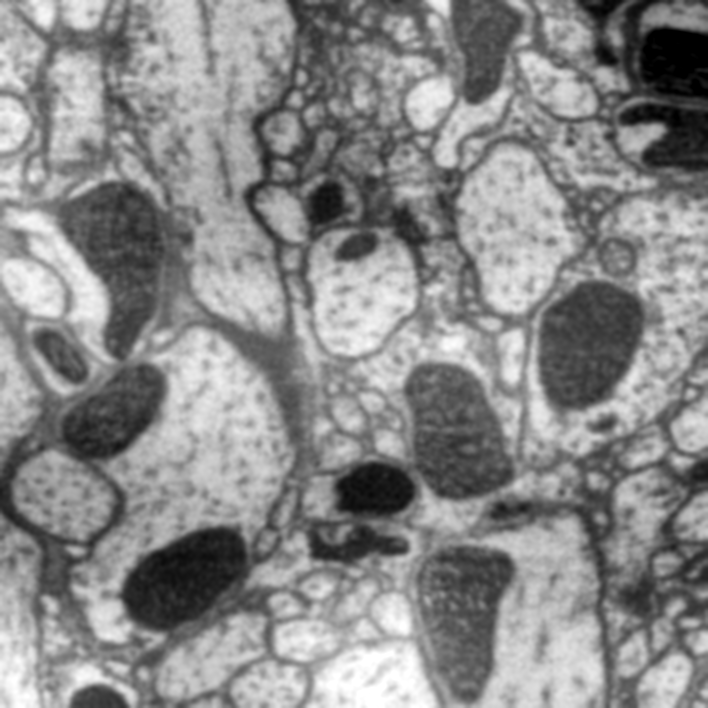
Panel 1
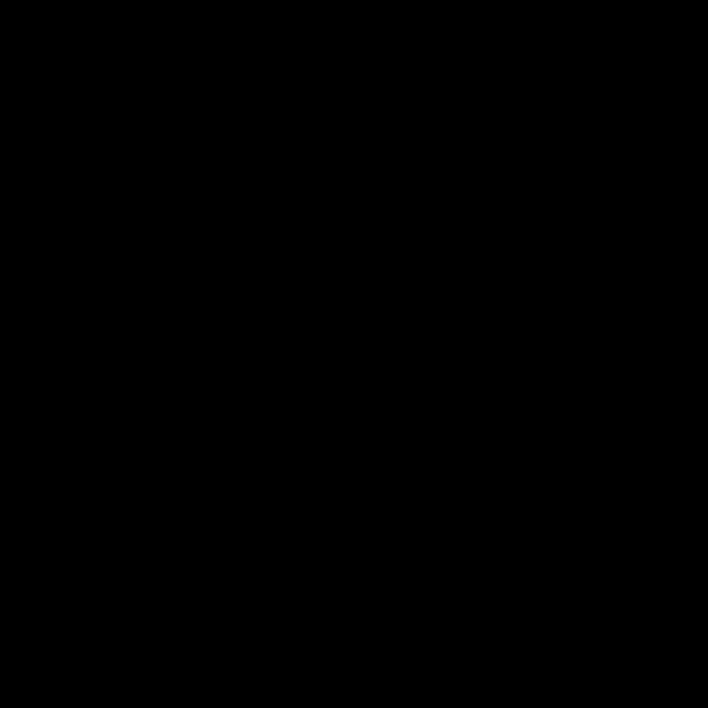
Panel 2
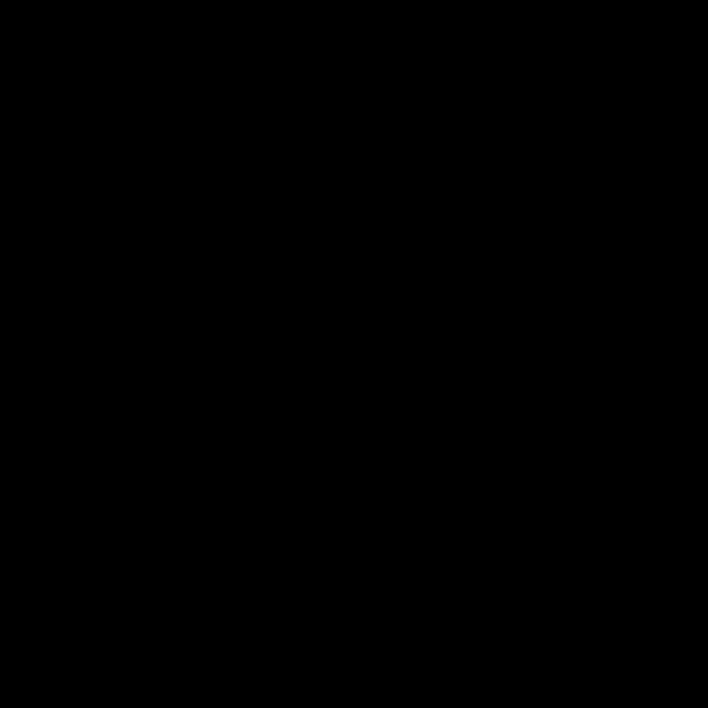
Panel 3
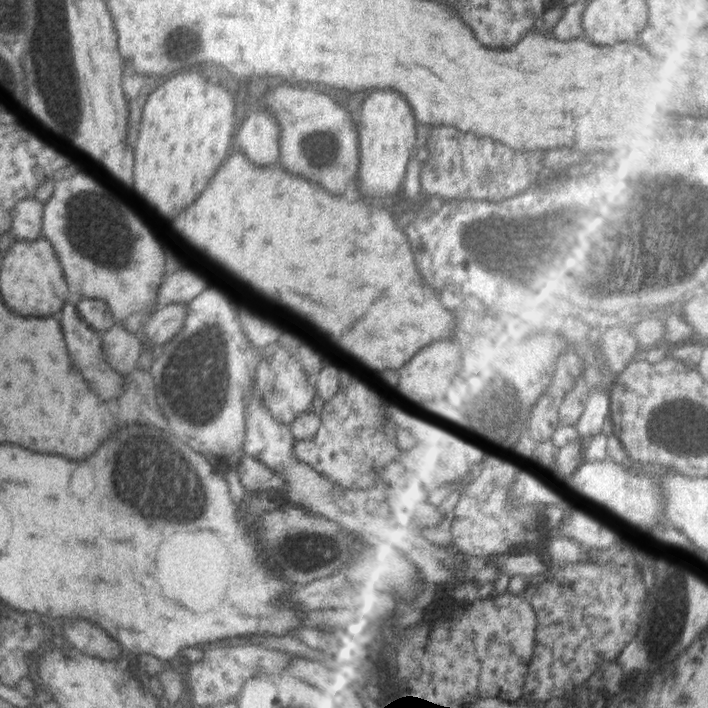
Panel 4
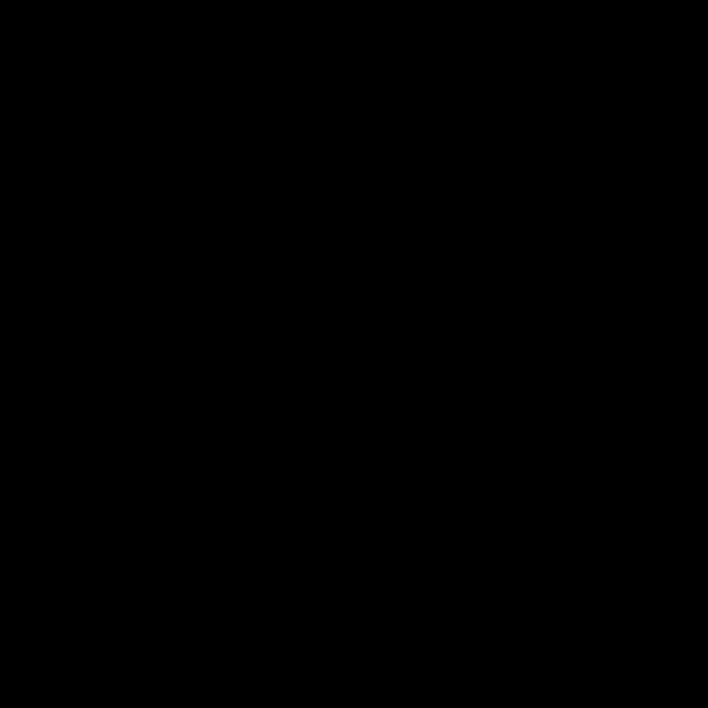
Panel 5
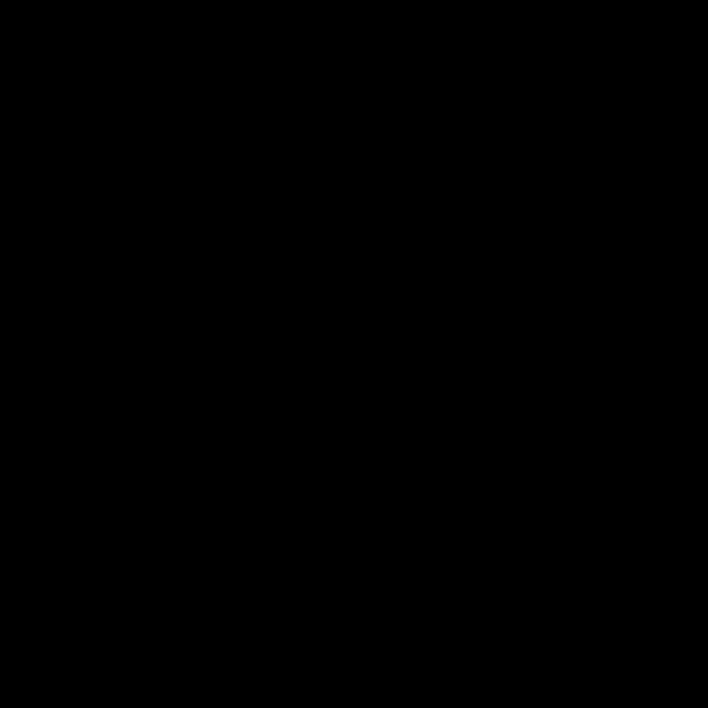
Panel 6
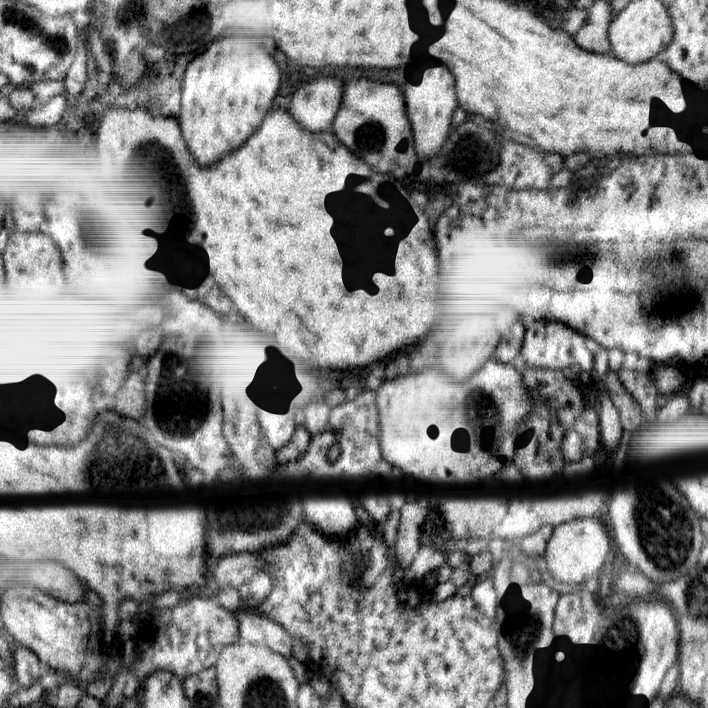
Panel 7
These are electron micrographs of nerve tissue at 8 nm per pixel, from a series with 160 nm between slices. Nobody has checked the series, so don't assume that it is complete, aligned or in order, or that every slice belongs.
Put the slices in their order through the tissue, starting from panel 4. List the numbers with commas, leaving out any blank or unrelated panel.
4, 7, 1

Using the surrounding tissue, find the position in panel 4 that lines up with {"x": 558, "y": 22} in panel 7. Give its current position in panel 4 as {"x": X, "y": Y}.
{"x": 521, "y": 19}

